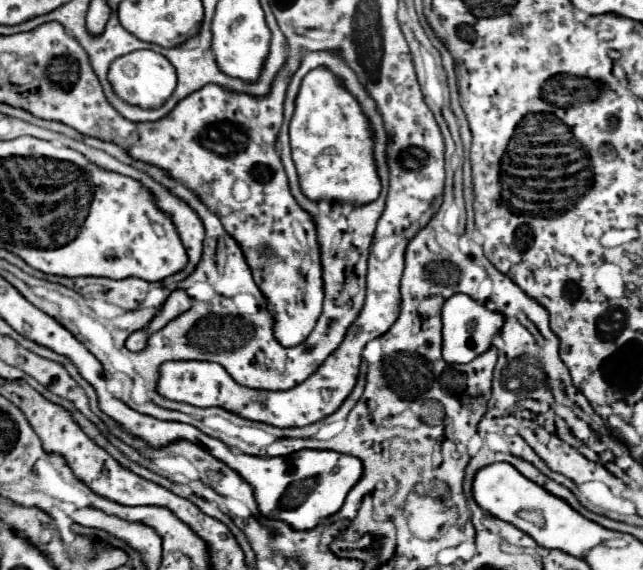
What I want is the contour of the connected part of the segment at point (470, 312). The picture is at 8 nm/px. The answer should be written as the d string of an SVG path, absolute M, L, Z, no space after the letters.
M453 294L443 304L443 344L441 354L447 364L465 364L473 358L485 354L493 346L493 338L501 332L501 324L505 324L505 316L501 312L489 310L485 304L475 302L467 294Z

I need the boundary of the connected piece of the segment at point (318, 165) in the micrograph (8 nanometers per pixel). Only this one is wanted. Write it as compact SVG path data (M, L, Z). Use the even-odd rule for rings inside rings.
M313 68L303 78L295 100L289 136L299 184L307 198L367 204L379 196L381 180L373 156L375 138L371 122L357 98L329 68Z

